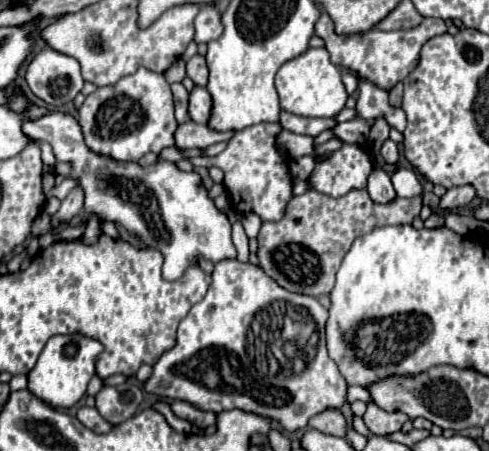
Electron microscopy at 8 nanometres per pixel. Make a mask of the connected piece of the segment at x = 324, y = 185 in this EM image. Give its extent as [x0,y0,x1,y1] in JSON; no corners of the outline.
[309,144,373,196]

